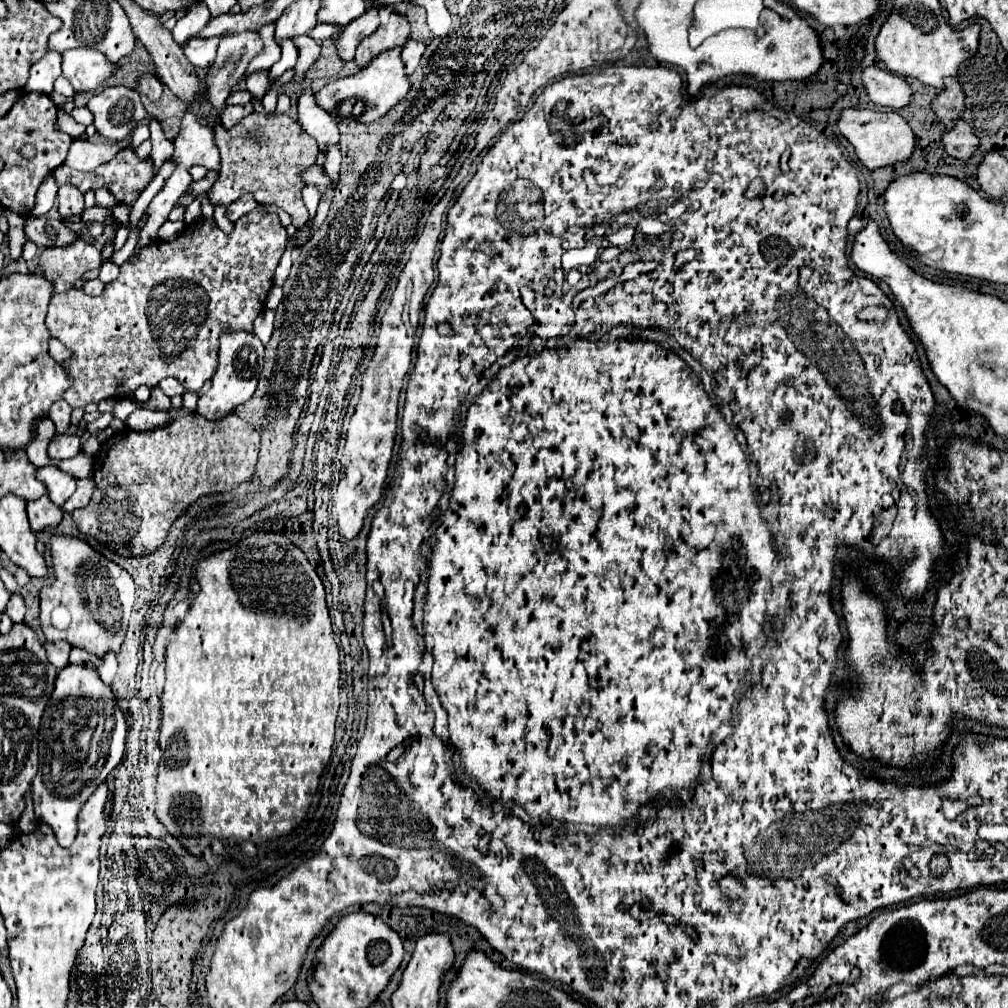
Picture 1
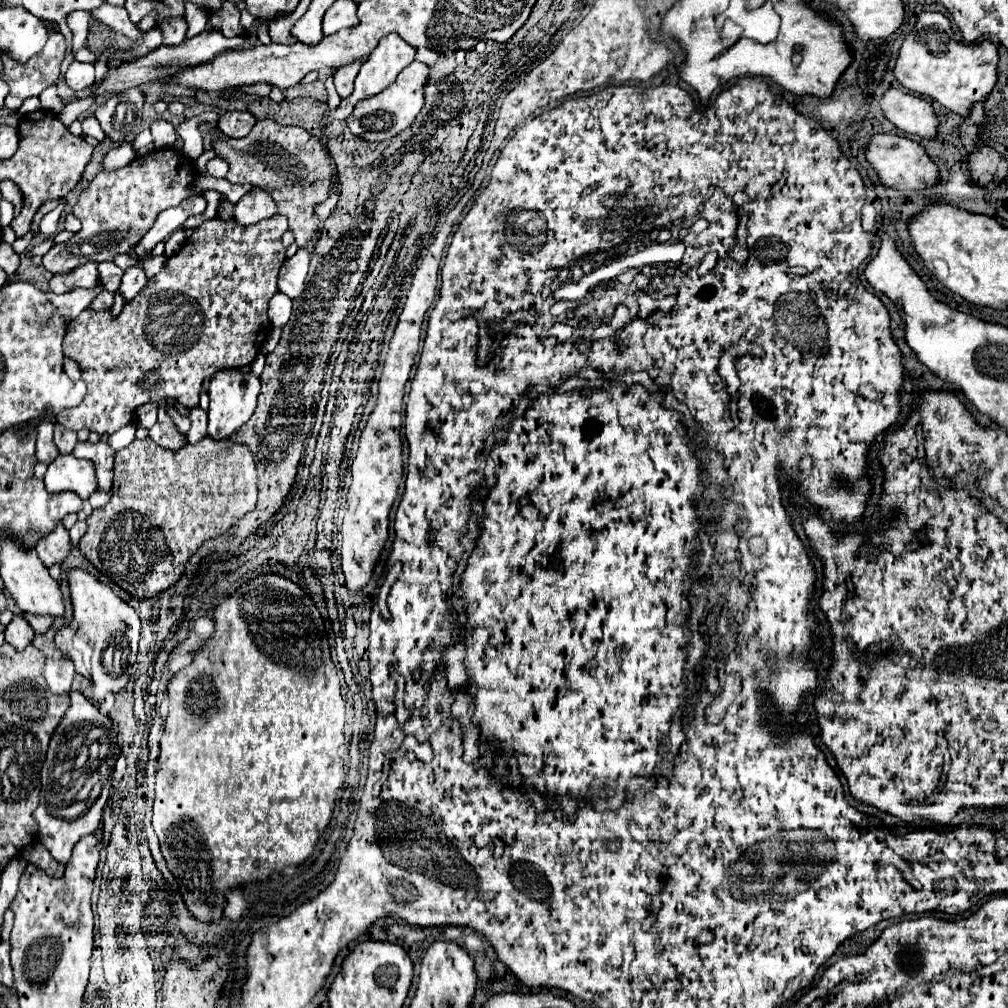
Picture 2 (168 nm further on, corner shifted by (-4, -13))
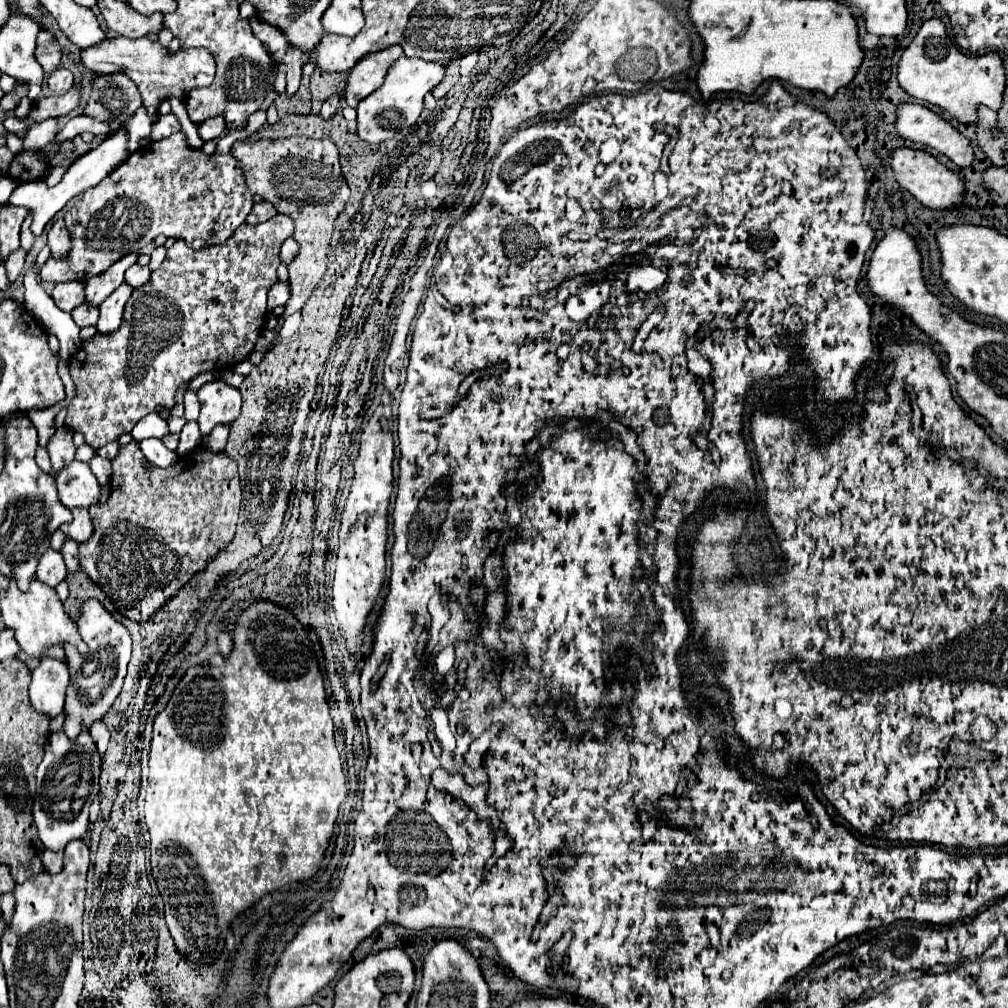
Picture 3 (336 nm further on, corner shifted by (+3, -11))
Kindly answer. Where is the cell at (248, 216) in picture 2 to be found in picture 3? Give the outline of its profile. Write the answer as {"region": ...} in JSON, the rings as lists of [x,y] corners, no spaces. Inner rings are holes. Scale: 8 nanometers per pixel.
{"region":[[[259,202],[259,204],[255,204],[253,206],[253,210],[249,212],[249,216],[247,216],[247,224],[261,224],[261,222],[267,222],[269,218],[273,218],[277,214],[277,210],[269,204],[269,202]]]}

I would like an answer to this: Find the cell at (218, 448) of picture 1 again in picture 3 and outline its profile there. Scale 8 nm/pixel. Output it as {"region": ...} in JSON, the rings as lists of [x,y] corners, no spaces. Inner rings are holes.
{"region":[[[133,440],[131,444],[121,446],[119,456],[113,460],[113,476],[109,486],[109,500],[89,508],[95,530],[87,542],[79,544],[81,568],[97,586],[103,586],[105,596],[113,602],[119,614],[131,622],[147,622],[167,600],[177,596],[193,574],[205,570],[205,566],[233,540],[243,500],[237,462],[225,452],[213,454],[199,446],[199,452],[195,449],[195,454],[179,458],[165,470],[157,466],[147,468],[147,458]]]}

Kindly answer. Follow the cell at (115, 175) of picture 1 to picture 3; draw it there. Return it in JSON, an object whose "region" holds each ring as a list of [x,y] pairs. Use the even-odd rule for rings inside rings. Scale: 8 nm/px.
{"region":[[[173,132],[167,140],[149,142],[145,152],[133,152],[119,168],[115,168],[103,182],[89,188],[81,200],[65,214],[65,222],[69,230],[77,230],[73,236],[73,250],[69,258],[55,260],[49,258],[39,276],[45,282],[67,282],[75,280],[79,274],[85,278],[97,276],[105,272],[111,264],[121,260],[127,254],[139,252],[145,244],[153,242],[157,236],[167,236],[175,240],[185,240],[193,250],[221,244],[233,236],[237,226],[241,226],[247,214],[253,208],[253,194],[245,184],[245,174],[239,166],[239,160],[227,154],[205,154],[203,150],[195,150],[187,144],[185,134]]]}

